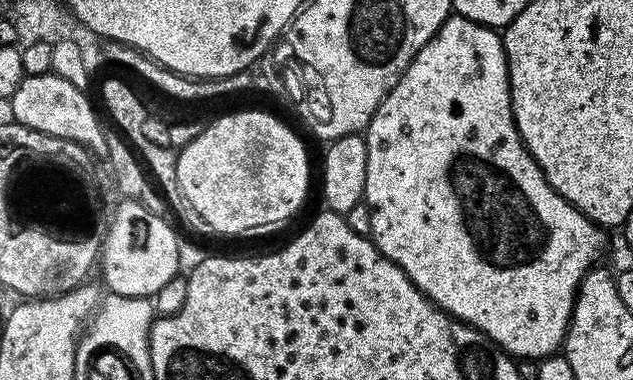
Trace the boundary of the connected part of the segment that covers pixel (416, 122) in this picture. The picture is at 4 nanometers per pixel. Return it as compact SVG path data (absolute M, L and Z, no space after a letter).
M451 16L416 52L412 64L408 64L400 80L384 96L376 108L372 120L366 125L364 137L367 144L367 182L364 201L370 206L372 241L378 251L392 260L406 273L408 280L431 302L435 302L445 314L451 314L469 326L475 326L507 354L515 359L549 358L566 341L566 330L574 311L574 296L586 271L595 265L602 250L603 231L588 216L581 214L571 202L564 200L548 184L544 172L522 143L520 132L514 123L514 109L510 99L510 77L506 53L502 47L502 34L495 27L485 26L467 18Z

